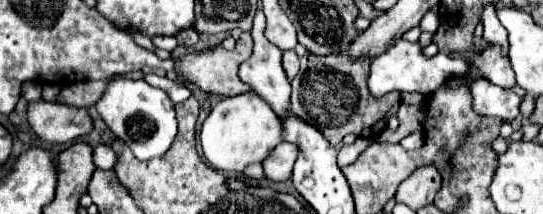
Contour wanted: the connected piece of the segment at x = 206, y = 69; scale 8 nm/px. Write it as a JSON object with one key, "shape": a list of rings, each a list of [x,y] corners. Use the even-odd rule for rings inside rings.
{"shape":[[[242,33],[238,43],[236,43],[236,49],[232,49],[232,51],[226,51],[222,45],[218,45],[218,47],[212,47],[212,49],[206,49],[206,51],[196,51],[196,53],[182,55],[176,61],[176,67],[174,67],[174,71],[178,73],[176,83],[180,83],[180,85],[194,83],[196,87],[200,87],[206,93],[224,95],[224,97],[240,95],[244,91],[250,91],[250,87],[246,83],[240,83],[238,65],[242,61],[246,61],[250,55],[252,55],[252,37],[250,37],[250,33]]]}

